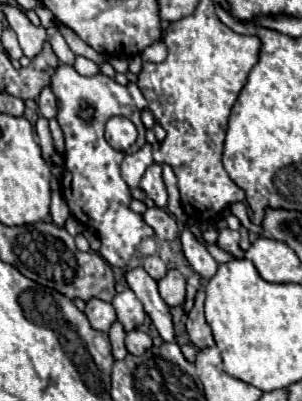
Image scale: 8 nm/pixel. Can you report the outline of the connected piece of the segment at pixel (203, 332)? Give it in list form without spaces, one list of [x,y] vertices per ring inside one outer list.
[[[201,287],[197,291],[197,297],[195,297],[195,305],[187,317],[187,333],[189,333],[189,339],[191,343],[197,347],[197,349],[203,349],[203,347],[211,347],[215,345],[213,341],[213,333],[211,333],[211,327],[207,325],[205,321],[205,315],[203,315],[203,303],[205,303],[205,289]]]

